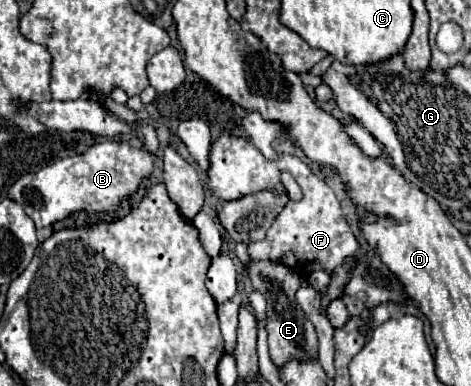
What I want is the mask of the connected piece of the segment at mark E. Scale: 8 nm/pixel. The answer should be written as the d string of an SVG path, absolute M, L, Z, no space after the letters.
M248 262L244 264L250 284L256 292L266 296L268 308L266 308L266 330L268 330L268 346L270 346L270 358L276 366L282 366L288 358L316 358L318 354L318 338L314 324L310 318L304 314L300 304L296 302L296 290L302 286L300 284L300 274L290 270L288 266L276 264L276 262Z

